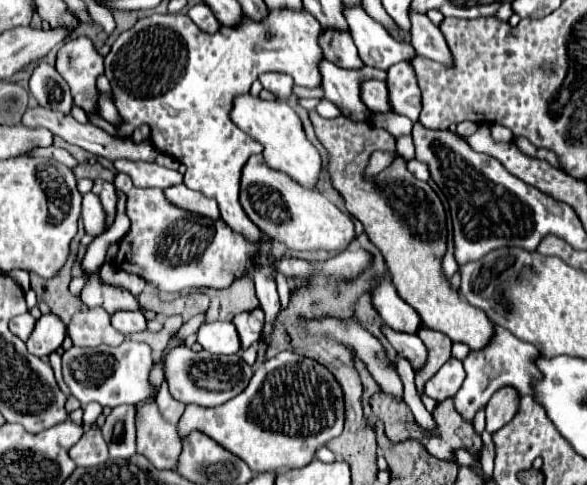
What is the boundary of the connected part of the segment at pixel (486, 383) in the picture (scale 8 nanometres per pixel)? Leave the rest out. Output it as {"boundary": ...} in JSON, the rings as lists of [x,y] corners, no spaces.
{"boundary":[[[493,323],[493,335],[491,335],[489,343],[479,351],[469,351],[469,355],[465,359],[461,359],[461,363],[465,367],[465,381],[459,389],[459,393],[453,397],[455,409],[459,411],[459,415],[465,421],[473,421],[475,413],[487,405],[489,397],[499,387],[505,387],[505,385],[517,387],[521,395],[523,393],[531,395],[531,377],[535,375],[535,369],[531,369],[531,357],[535,357],[535,353],[539,353],[535,349],[535,345],[517,339],[511,331]]]}

